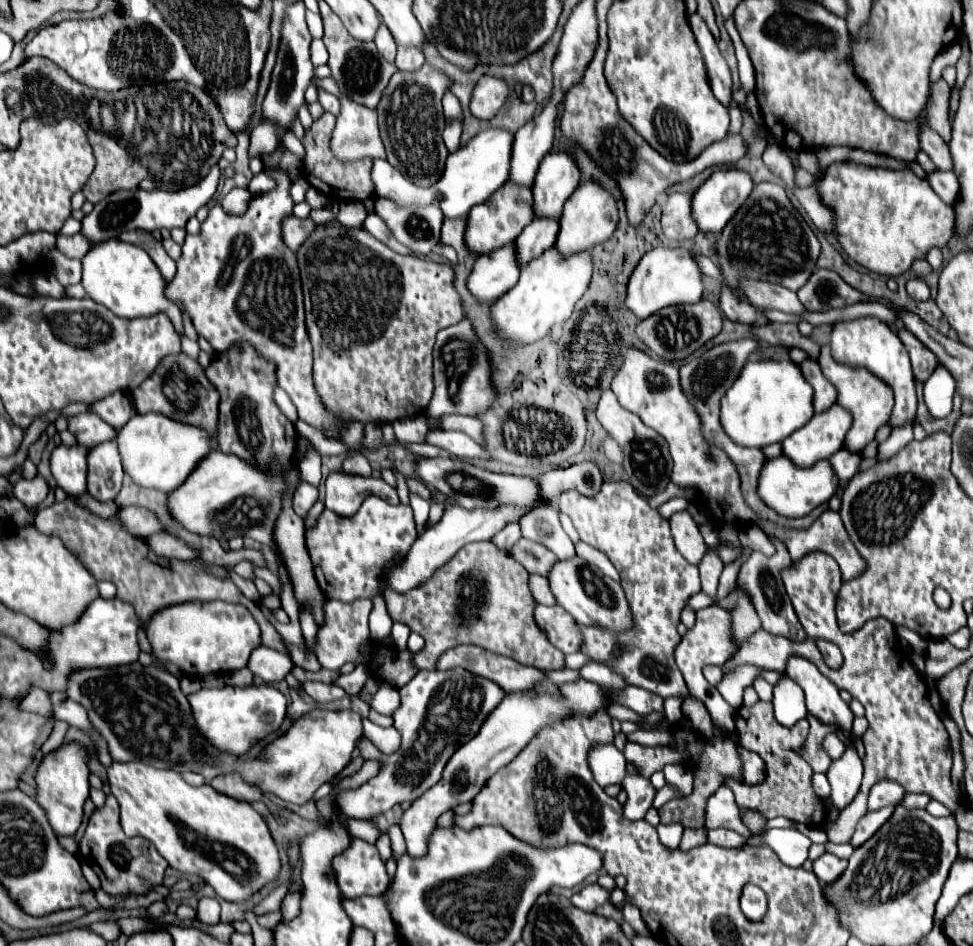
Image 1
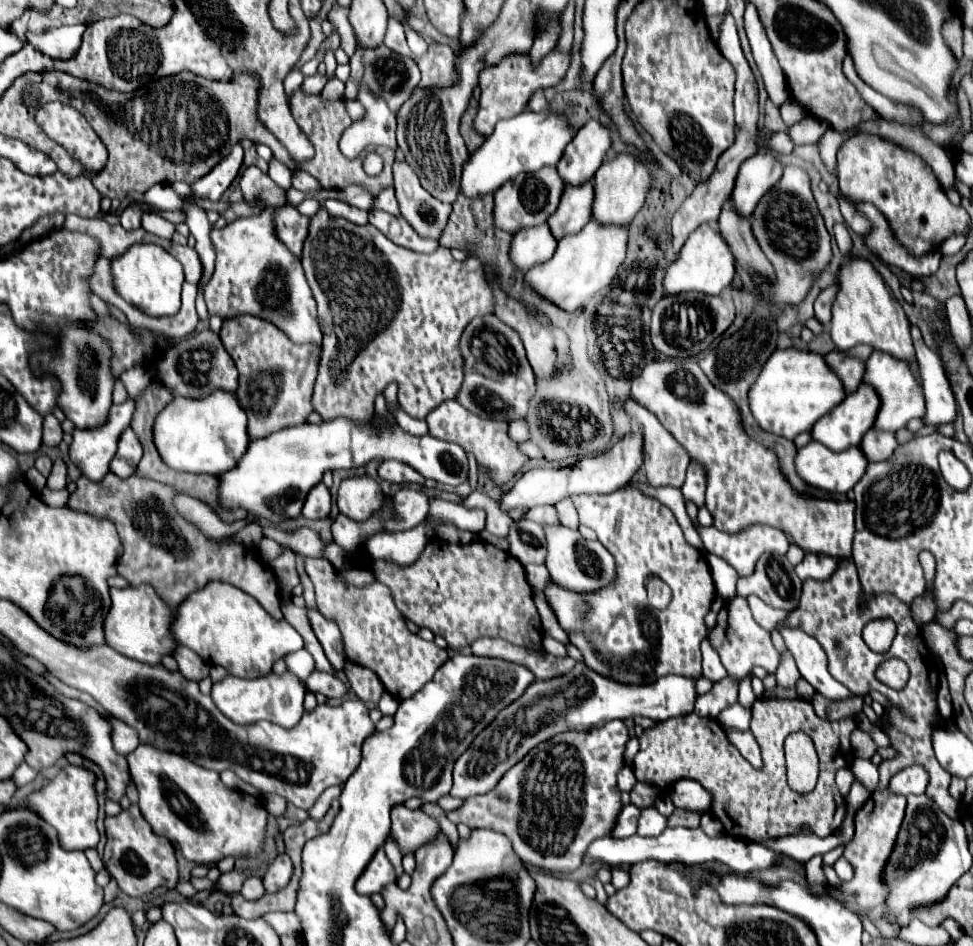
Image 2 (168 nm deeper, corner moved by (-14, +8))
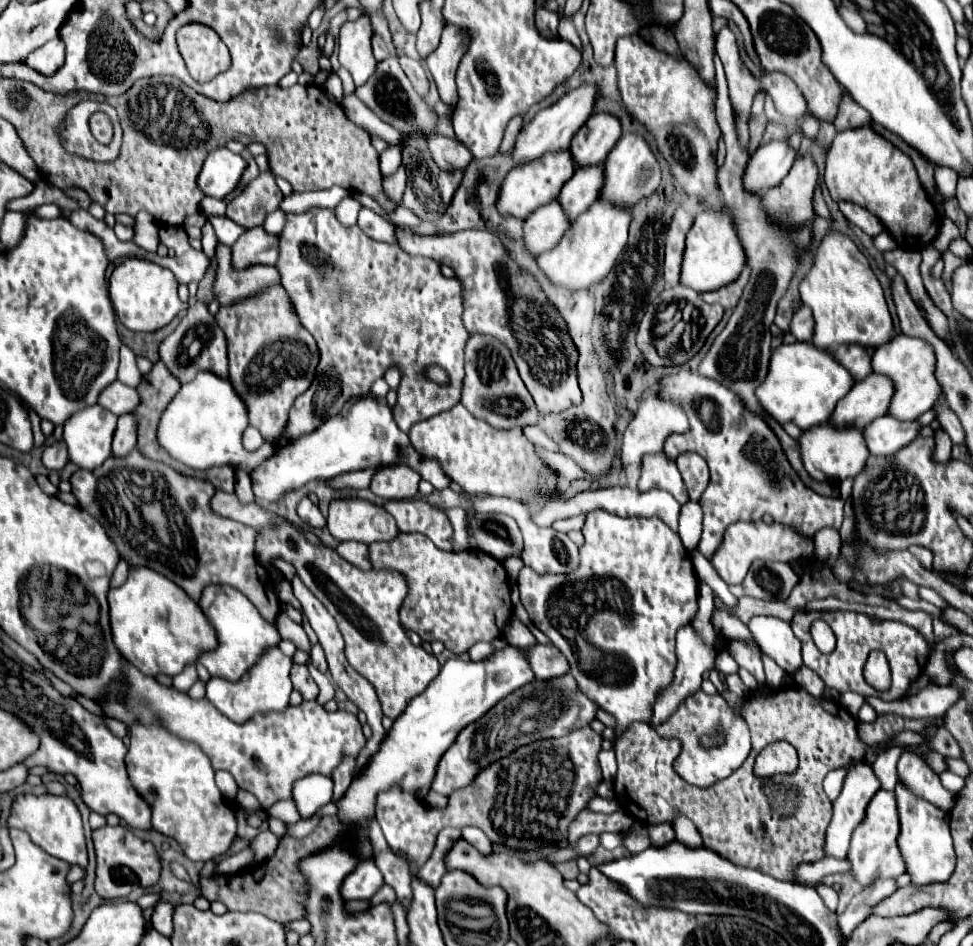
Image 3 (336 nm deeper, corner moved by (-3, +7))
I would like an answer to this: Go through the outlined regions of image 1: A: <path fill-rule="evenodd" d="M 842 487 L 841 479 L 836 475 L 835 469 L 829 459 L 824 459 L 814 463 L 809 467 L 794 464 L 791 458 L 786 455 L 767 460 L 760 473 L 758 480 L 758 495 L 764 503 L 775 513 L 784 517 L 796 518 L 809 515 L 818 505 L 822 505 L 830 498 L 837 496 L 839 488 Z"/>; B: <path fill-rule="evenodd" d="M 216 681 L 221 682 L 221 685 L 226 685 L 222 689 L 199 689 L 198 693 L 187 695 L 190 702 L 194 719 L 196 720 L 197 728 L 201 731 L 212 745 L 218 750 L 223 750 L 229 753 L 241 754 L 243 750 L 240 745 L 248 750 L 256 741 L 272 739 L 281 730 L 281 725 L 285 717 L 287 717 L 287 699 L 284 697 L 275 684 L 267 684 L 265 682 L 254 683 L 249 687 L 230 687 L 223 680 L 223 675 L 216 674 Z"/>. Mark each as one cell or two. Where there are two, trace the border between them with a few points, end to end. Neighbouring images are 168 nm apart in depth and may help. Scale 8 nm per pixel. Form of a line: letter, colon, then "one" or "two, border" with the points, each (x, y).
A: one
B: one

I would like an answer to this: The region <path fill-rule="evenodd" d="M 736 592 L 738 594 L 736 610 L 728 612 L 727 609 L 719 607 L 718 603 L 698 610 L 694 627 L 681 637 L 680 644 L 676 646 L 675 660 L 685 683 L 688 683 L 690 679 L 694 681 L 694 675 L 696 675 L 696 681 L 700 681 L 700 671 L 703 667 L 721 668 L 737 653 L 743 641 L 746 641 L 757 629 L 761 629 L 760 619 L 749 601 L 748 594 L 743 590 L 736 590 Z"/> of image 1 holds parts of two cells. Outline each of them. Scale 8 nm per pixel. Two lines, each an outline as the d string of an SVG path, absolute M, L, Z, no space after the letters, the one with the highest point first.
M736 590L736 592L738 594L738 606L731 614L736 642L737 645L741 646L743 641L746 641L757 629L761 629L761 622L749 601L748 594L743 590Z
M716 603L696 612L694 627L681 637L680 644L676 646L675 660L685 683L688 683L690 679L694 681L694 675L696 675L696 681L700 681L700 671L703 667L721 668L737 653L738 648L733 632L732 614Z

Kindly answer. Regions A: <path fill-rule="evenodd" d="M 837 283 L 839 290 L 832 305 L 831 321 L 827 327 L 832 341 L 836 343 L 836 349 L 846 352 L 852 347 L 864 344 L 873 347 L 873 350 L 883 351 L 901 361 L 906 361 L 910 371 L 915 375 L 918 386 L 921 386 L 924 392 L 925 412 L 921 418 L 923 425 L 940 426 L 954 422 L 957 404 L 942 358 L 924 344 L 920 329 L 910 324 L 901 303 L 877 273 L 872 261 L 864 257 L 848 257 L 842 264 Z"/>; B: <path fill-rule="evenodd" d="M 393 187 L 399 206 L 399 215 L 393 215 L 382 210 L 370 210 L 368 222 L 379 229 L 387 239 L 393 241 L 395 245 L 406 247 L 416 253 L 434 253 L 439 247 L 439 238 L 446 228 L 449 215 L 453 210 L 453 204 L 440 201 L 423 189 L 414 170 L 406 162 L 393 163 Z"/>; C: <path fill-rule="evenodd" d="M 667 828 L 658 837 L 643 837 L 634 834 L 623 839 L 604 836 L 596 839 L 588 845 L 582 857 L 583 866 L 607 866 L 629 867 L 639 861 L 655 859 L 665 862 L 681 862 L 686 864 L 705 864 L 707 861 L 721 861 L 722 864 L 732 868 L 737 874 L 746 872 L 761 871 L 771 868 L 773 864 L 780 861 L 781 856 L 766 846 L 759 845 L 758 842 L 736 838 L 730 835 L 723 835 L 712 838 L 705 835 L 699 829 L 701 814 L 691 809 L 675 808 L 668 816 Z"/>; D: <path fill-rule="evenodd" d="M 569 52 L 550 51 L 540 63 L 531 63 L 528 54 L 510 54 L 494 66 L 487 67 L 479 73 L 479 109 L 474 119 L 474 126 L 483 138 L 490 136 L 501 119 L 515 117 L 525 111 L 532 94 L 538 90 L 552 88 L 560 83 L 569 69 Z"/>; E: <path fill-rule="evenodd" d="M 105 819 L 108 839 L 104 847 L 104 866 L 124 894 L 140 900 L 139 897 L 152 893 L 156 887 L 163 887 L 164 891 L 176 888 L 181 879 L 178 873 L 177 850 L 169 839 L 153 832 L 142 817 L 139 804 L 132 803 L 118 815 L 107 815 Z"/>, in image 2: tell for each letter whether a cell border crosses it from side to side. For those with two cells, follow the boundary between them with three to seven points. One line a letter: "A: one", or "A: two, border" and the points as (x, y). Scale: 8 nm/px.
A: two, border (911, 325), (909, 327), (910, 338), (922, 386)
B: two, border (399, 213), (421, 236), (425, 235), (438, 240)
C: two, border (667, 827), (688, 826), (698, 828)
D: one
E: one

